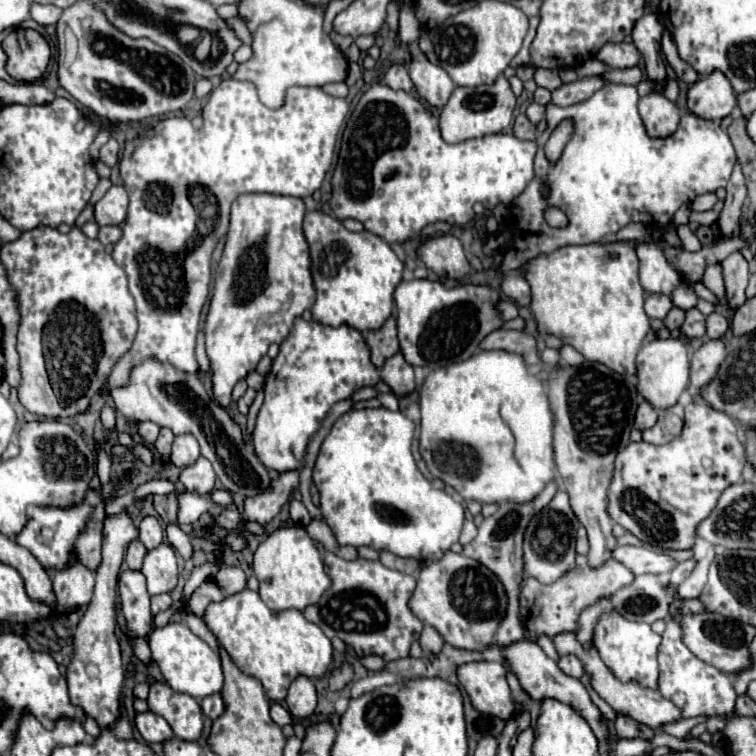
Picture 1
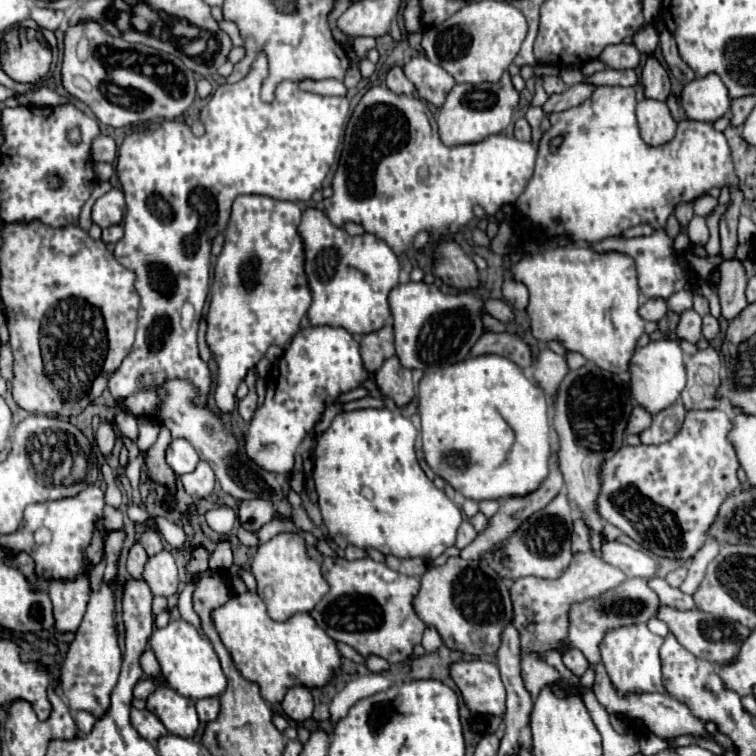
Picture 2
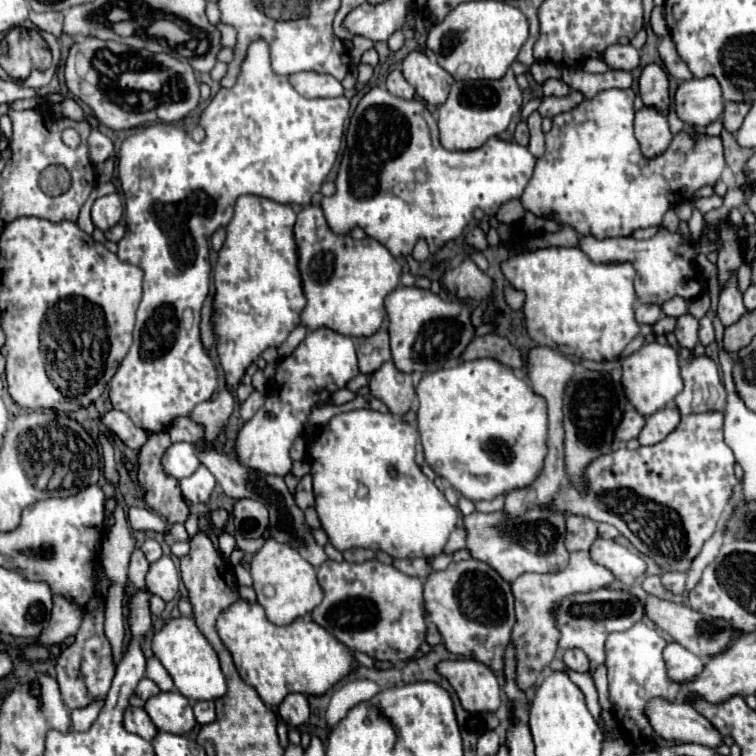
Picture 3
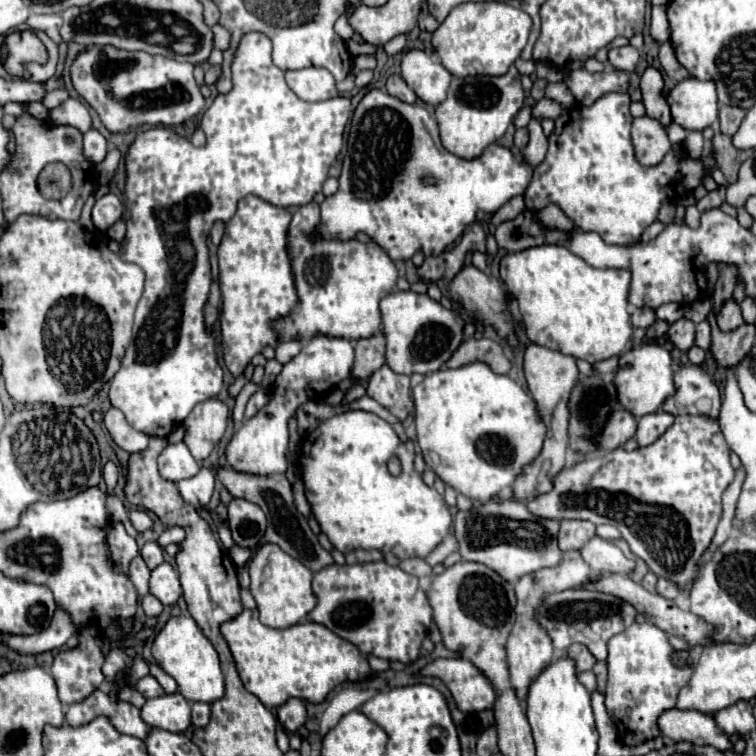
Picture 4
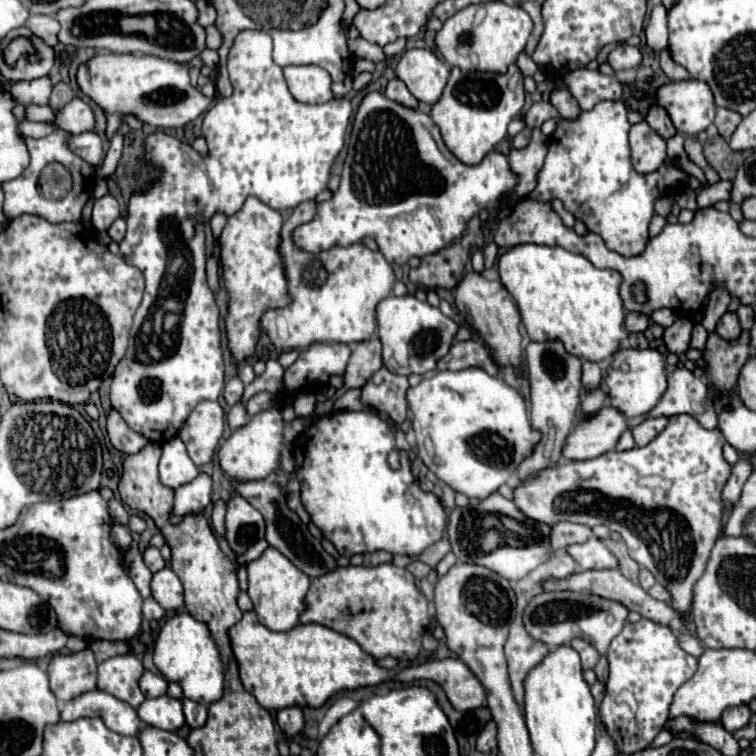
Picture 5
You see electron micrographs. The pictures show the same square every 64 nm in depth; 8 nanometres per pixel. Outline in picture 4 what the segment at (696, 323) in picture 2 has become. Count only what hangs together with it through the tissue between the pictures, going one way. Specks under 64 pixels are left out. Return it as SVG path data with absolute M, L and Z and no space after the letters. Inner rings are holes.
M680 318L668 330L670 340L682 352L688 352L694 346L694 334L696 334L696 324L692 320L688 320L688 318Z

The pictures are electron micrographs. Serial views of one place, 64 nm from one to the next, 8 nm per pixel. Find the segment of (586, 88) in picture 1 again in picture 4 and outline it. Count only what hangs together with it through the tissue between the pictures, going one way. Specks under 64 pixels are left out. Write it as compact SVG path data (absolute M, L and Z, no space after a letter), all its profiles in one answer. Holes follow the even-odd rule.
M542 98L540 102L536 102L536 106L532 110L532 116L536 116L538 120L544 120L544 118L556 120L562 112L564 112L562 104L556 104L556 100L550 100L550 98Z

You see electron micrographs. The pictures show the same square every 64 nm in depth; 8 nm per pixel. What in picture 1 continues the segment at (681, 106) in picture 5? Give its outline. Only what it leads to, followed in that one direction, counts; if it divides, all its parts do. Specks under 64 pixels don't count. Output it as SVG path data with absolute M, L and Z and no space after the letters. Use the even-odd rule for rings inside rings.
M722 72L698 80L688 90L688 108L704 120L722 120L738 106L738 96Z

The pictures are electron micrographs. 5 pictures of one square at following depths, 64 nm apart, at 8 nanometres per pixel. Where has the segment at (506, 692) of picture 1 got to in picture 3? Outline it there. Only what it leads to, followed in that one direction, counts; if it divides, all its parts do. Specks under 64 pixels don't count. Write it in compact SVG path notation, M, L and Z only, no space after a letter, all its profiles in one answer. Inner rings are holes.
M446 660L438 664L438 672L448 678L456 690L464 710L496 712L502 704L498 676L478 660Z

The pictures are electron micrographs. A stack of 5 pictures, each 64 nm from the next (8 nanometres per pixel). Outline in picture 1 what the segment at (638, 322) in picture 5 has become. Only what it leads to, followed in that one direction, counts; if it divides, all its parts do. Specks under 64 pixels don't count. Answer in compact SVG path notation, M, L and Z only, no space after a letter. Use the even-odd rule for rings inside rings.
M650 294L646 298L646 304L644 304L644 310L650 318L664 318L668 314L668 310L672 308L672 300L670 296L660 296L660 294Z

